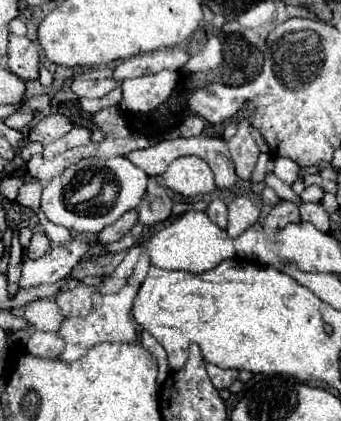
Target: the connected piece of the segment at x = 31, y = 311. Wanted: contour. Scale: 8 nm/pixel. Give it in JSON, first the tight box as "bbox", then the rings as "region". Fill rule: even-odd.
{"bbox":[24,298,64,332],"region":[[[54,298],[50,300],[34,300],[26,306],[24,318],[32,322],[38,330],[48,330],[48,332],[58,332],[64,316],[60,314]]]}

